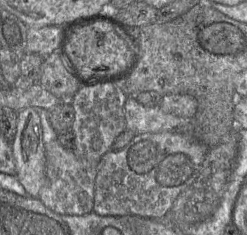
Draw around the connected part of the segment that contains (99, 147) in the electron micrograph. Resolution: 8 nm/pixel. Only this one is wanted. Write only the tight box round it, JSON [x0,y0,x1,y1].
[70,83,127,163]

